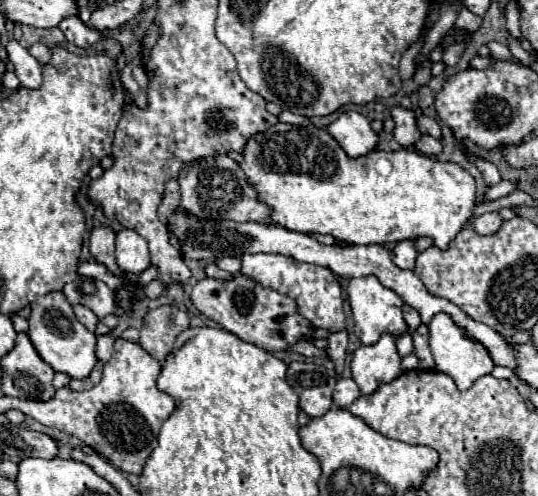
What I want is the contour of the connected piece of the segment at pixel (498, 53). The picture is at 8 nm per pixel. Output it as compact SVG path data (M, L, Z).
M489 41L489 43L487 43L487 47L489 47L489 51L491 51L491 57L495 57L495 59L509 59L509 61L517 61L517 59L509 53L509 49L507 49L505 45L497 43L497 41Z

